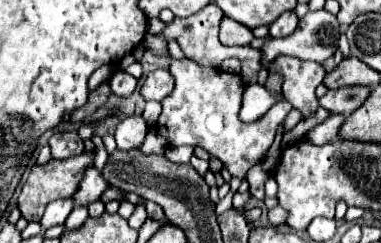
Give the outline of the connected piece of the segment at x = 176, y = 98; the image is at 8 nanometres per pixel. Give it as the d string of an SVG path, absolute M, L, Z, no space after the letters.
M147 34L143 44L159 60L169 62L167 70L175 78L173 92L161 102L163 112L157 120L159 134L171 146L203 146L211 156L219 158L225 164L231 176L245 180L249 168L253 168L271 148L277 128L291 112L289 102L279 100L271 110L267 110L261 120L245 124L237 116L241 108L241 94L245 88L245 82L239 74L223 72L219 68L203 68L197 66L197 62L193 62L191 58L173 58L169 54L169 38L161 34Z

